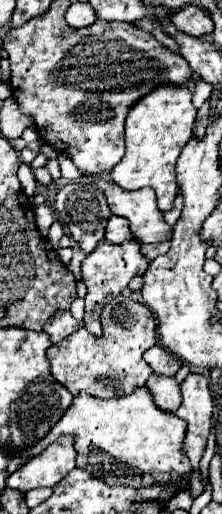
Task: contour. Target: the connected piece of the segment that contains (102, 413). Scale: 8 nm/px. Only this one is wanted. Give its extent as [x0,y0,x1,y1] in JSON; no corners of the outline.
[24,387,194,489]

